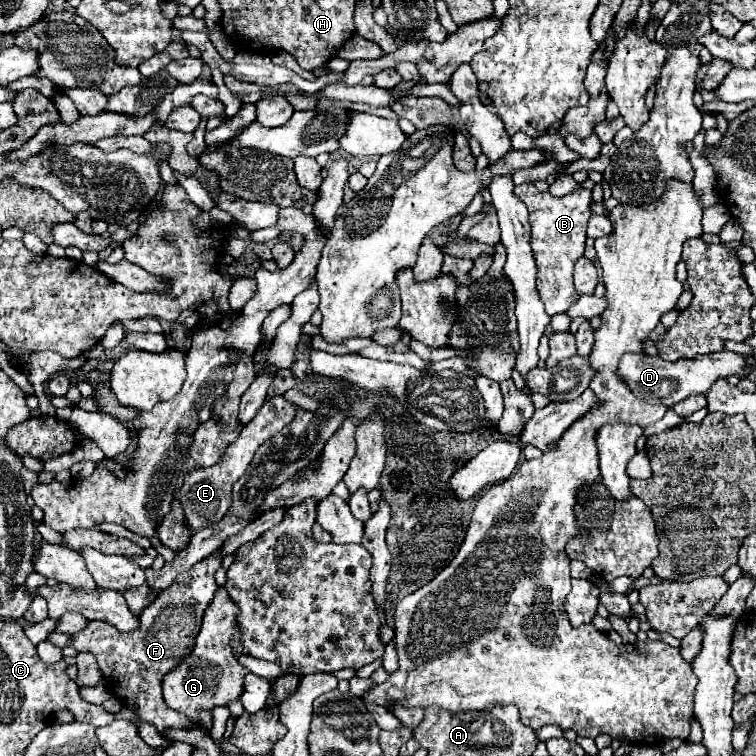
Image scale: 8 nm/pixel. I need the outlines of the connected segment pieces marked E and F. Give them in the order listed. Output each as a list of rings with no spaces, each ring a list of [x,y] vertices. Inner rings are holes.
[[[275,395],[275,397],[267,399],[261,405],[259,413],[243,427],[243,433],[237,437],[237,441],[227,447],[227,453],[215,465],[211,465],[207,469],[191,469],[191,471],[185,473],[185,481],[183,481],[183,487],[179,491],[179,503],[183,507],[185,525],[191,533],[215,525],[227,513],[227,509],[231,505],[231,487],[243,475],[247,465],[251,463],[251,457],[255,455],[255,449],[267,437],[275,435],[275,431],[279,431],[283,425],[287,425],[291,421],[291,417],[295,415],[295,409],[297,407],[289,401],[285,401],[285,397],[281,397],[281,395]]]
[[[217,549],[215,553],[207,555],[191,569],[181,573],[163,593],[159,593],[159,597],[149,607],[143,609],[143,613],[139,615],[139,629],[131,633],[119,633],[111,623],[105,621],[87,621],[87,625],[79,633],[71,635],[71,645],[77,651],[95,655],[109,691],[117,699],[121,699],[123,707],[135,713],[135,721],[131,721],[133,725],[151,723],[163,735],[169,727],[185,727],[191,723],[181,713],[165,705],[161,683],[165,673],[173,671],[179,661],[183,661],[191,653],[191,647],[195,647],[203,611],[211,603],[211,597],[217,589],[213,573],[221,567],[221,561],[223,555],[221,549]]]

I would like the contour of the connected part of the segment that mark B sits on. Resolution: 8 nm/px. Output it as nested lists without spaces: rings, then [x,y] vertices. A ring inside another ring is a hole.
[[[523,183],[515,187],[515,195],[519,195],[529,209],[531,247],[537,261],[537,289],[541,301],[549,315],[565,313],[571,307],[571,303],[579,299],[579,293],[573,287],[573,267],[585,249],[585,229],[591,217],[591,191],[579,187],[569,195],[557,199],[551,197],[547,191],[537,191],[533,183]]]

